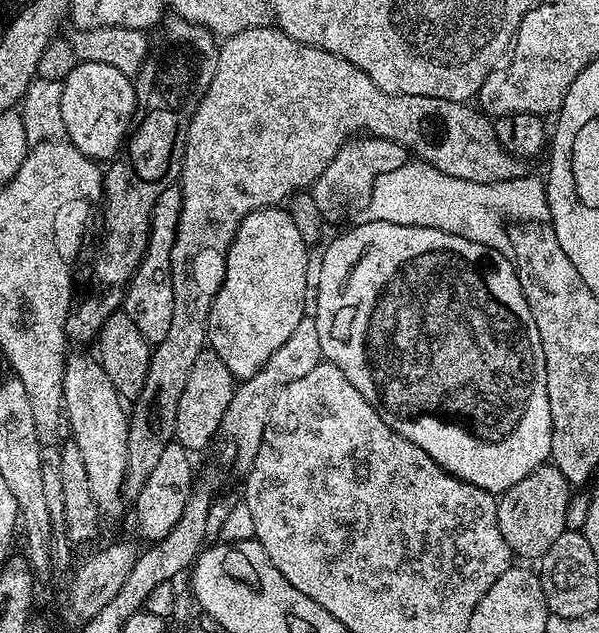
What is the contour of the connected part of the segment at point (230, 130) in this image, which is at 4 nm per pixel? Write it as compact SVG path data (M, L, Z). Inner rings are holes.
M269 24L259 25L257 29L240 31L232 37L227 37L218 46L218 62L216 63L216 75L212 75L212 83L208 83L208 91L204 99L200 99L200 107L192 115L192 123L188 127L186 136L186 146L184 147L184 159L182 160L182 175L180 184L182 186L182 206L180 207L180 223L176 227L176 243L172 247L172 263L170 264L170 274L172 275L172 327L168 327L168 335L153 346L150 355L150 366L148 367L148 379L144 379L144 387L140 395L133 398L132 405L134 410L129 410L130 426L128 427L128 471L124 479L124 493L127 498L137 499L144 483L148 483L148 475L152 475L152 470L156 463L160 463L160 455L164 447L168 447L174 441L176 431L176 411L180 407L180 395L184 391L184 383L188 383L188 371L192 371L192 363L201 355L202 350L207 348L208 342L208 315L212 311L212 303L224 283L226 274L226 253L230 249L230 244L234 241L236 231L240 223L250 213L255 213L257 209L269 209L283 204L293 194L299 191L306 191L313 186L320 175L336 159L336 155L345 147L347 141L359 136L369 135L371 137L383 137L389 141L395 141L404 146L415 158L421 159L426 164L444 171L444 175L452 175L456 179L468 179L472 183L500 183L501 181L511 181L517 177L527 176L527 162L520 157L514 157L511 153L501 147L496 147L494 135L494 121L481 108L473 109L473 104L460 101L449 101L448 99L432 99L424 95L396 95L376 87L360 67L348 63L348 59L340 59L323 49L317 49L311 45L302 45L296 39L292 39L288 34L283 33L277 27Z

